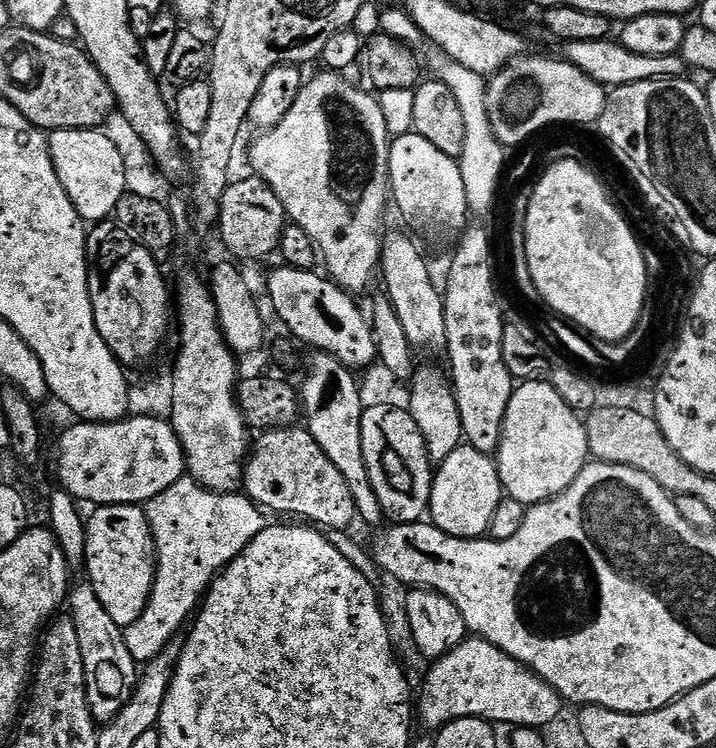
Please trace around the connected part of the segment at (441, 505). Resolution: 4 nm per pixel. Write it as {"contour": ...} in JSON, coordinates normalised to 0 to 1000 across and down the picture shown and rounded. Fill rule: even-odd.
{"contour":[[[648,591],[608,627],[596,689],[624,717],[668,722],[680,713],[700,666],[694,616],[683,606],[669,604]]]}

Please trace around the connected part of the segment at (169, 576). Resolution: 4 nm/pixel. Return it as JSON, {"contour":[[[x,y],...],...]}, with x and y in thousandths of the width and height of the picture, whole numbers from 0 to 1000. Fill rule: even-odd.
{"contour":[[[261,634],[243,644],[237,655],[226,655],[221,666],[209,666],[200,680],[218,726],[218,771],[212,793],[204,805],[204,816],[196,822],[193,832],[173,841],[176,864],[182,864],[182,874],[196,890],[205,889],[239,856],[247,854],[246,844],[257,833],[264,833],[304,766],[317,759],[318,753],[334,743],[338,734],[372,703],[370,686],[345,662],[334,656],[296,658]]]}

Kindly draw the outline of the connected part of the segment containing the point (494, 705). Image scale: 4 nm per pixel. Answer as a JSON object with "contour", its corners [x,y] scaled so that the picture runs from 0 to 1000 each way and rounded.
{"contour":[[[651,853],[634,869],[628,869],[622,877],[602,889],[603,893],[589,909],[589,918],[584,930],[584,963],[588,963],[602,976],[613,976],[630,963],[640,960],[656,960],[666,957],[669,963],[679,963],[689,969],[709,968],[722,973],[751,973],[758,976],[765,968],[784,959],[784,930],[763,910],[750,904],[743,894],[733,888],[726,888],[712,874],[707,874],[696,864],[690,864],[683,856],[669,853]]]}

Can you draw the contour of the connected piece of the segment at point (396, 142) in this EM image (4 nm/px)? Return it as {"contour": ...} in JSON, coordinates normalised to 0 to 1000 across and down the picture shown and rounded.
{"contour":[[[567,176],[543,191],[542,242],[549,274],[552,278],[554,275],[566,299],[582,311],[578,311],[582,317],[592,316],[603,324],[612,324],[620,313],[640,306],[644,309],[652,303],[651,294],[656,279],[641,215],[635,210],[619,206],[612,197],[602,194],[582,176]]]}

